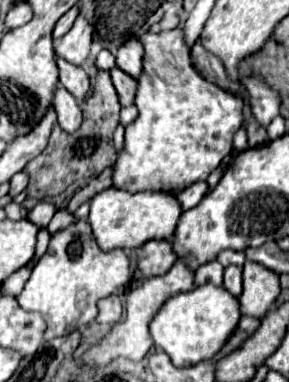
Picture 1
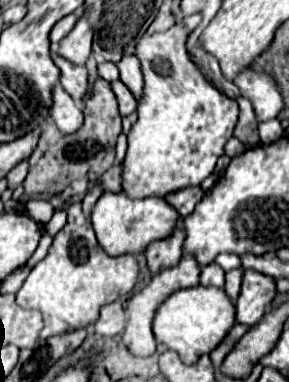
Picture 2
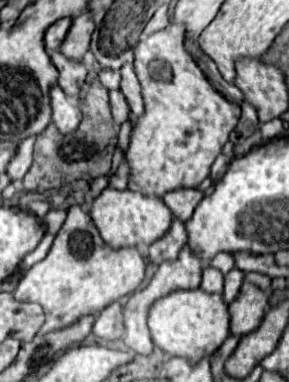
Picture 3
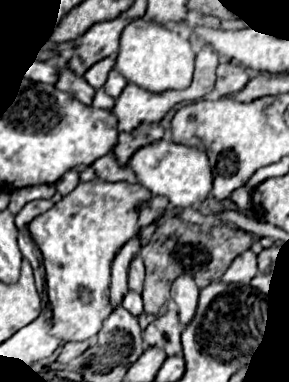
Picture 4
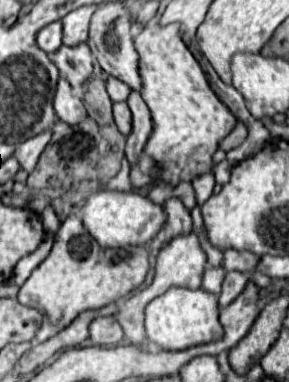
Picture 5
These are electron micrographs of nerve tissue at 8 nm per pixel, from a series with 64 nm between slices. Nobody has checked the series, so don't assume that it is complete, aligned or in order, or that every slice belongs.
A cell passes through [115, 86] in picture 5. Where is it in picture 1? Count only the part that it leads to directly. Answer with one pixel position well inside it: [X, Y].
[105, 60]

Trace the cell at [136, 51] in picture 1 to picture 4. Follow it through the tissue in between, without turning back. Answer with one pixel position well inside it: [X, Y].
[119, 281]

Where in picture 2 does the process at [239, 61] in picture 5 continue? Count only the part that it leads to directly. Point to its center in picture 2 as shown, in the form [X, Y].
[260, 90]

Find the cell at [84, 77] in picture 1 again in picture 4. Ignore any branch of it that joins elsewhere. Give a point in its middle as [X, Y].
[163, 332]

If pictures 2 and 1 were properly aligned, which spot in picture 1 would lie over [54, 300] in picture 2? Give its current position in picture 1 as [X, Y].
[55, 300]

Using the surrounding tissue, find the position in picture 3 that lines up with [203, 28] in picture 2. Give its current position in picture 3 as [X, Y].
[204, 29]

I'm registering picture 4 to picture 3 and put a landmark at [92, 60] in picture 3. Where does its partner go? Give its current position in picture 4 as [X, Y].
[144, 334]

